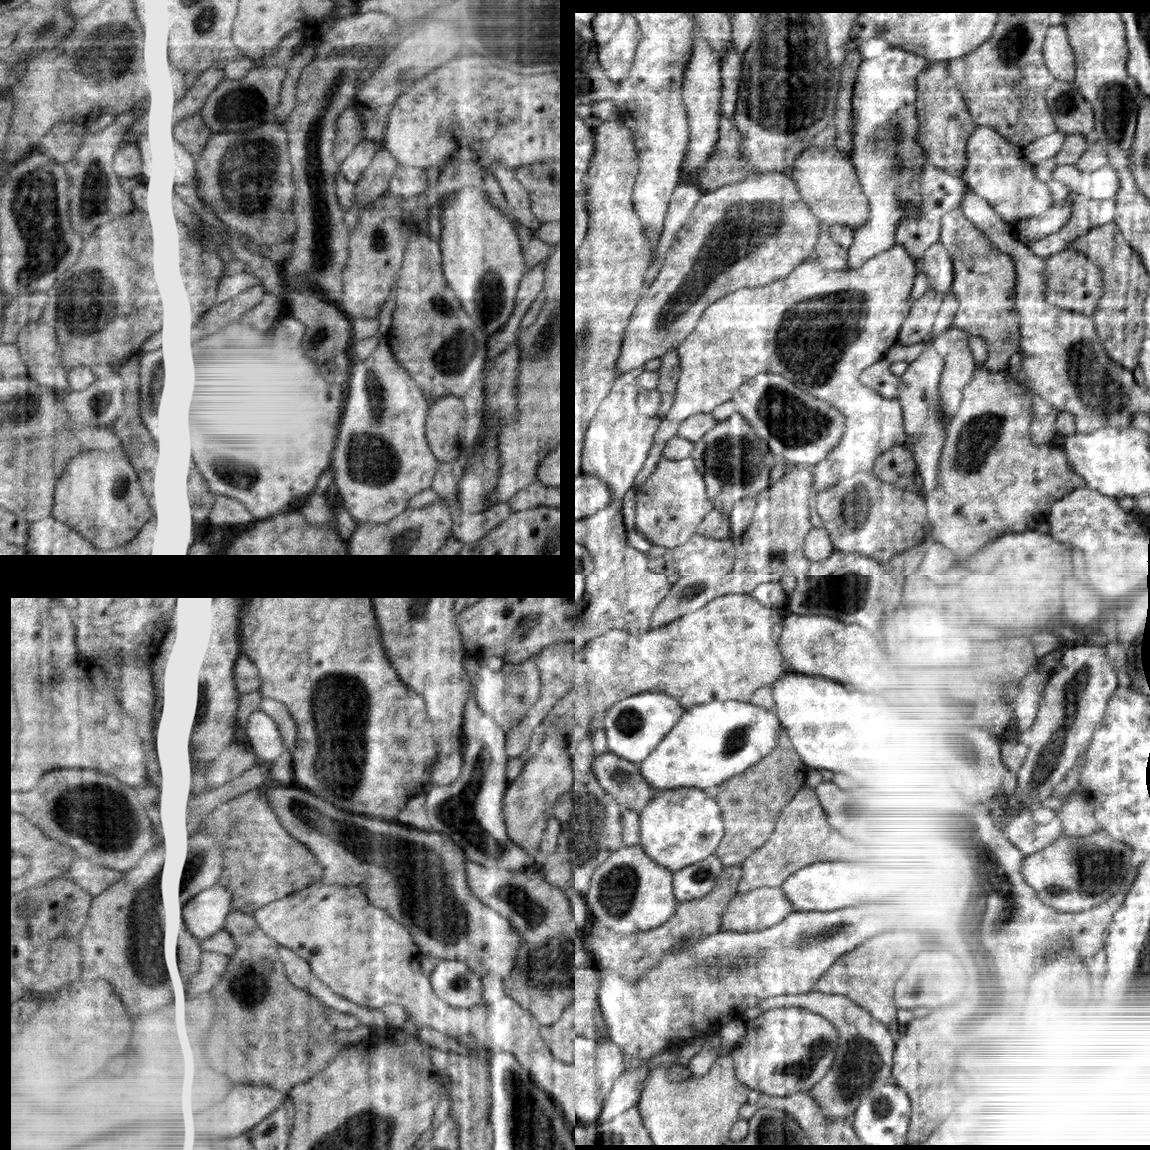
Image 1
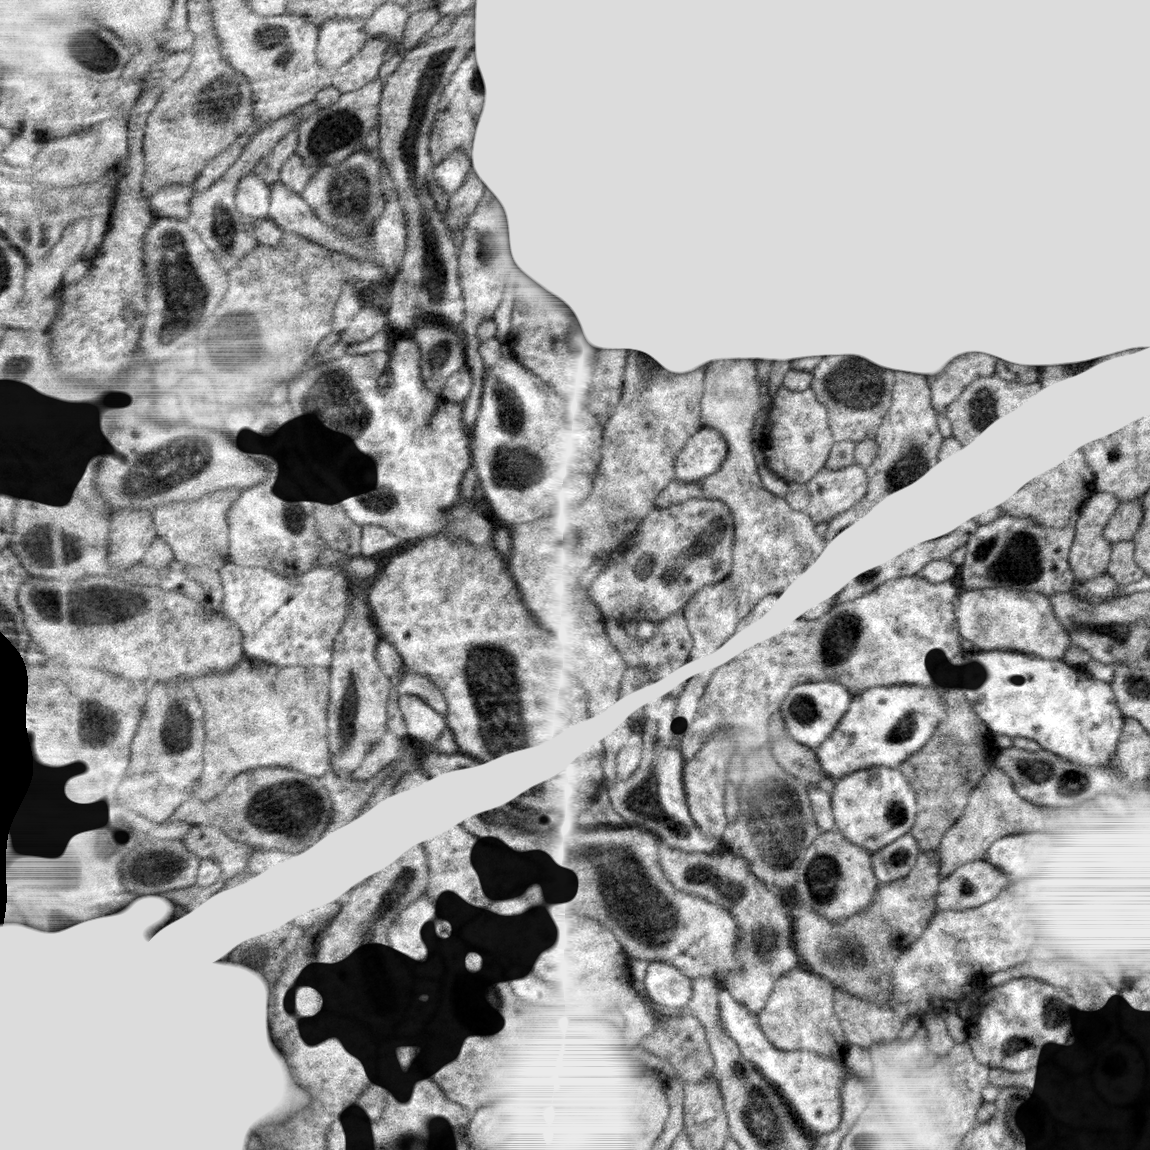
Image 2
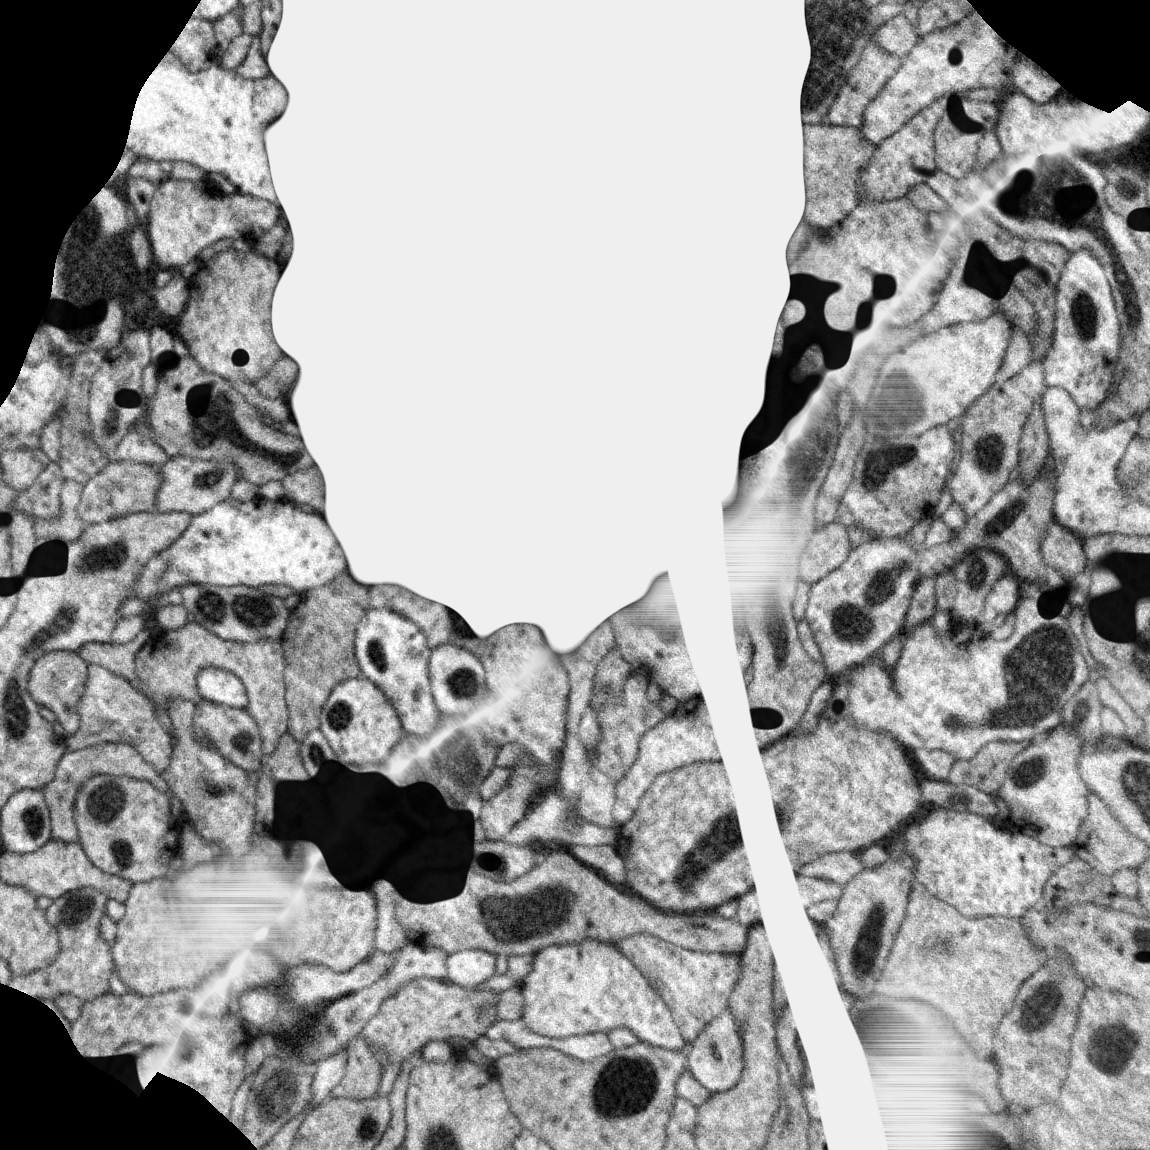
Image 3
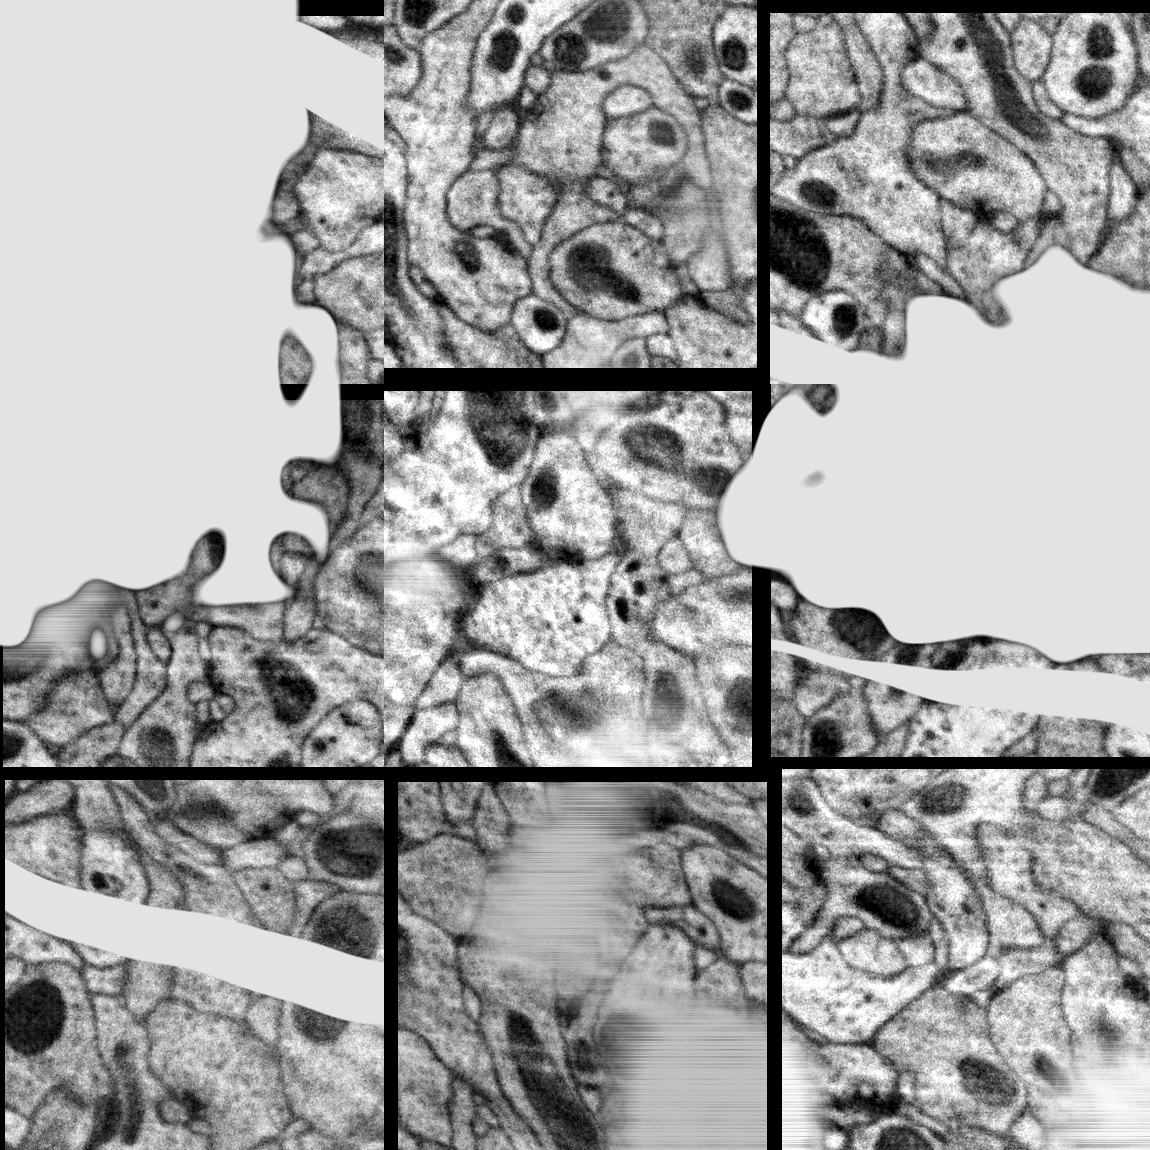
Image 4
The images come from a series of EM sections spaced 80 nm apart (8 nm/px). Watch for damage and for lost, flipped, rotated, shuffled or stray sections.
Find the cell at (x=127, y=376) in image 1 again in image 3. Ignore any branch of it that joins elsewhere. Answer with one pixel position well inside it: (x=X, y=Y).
(x=985, y=772)

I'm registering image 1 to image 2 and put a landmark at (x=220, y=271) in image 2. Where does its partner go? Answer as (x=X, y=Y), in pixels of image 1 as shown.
(x=87, y=223)

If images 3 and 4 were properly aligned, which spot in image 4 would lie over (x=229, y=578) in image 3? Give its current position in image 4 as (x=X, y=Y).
(x=564, y=14)

